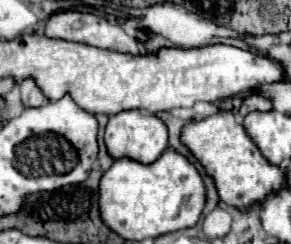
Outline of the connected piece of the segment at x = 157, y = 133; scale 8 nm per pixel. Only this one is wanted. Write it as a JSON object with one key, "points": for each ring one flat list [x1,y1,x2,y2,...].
{"points":[[122,111,118,115,114,115,108,125,106,125,106,133,104,133,104,143,108,147,108,155,112,159,120,159,120,157,130,157,138,163,154,163,168,147,168,131,164,127,164,123,146,111]]}

